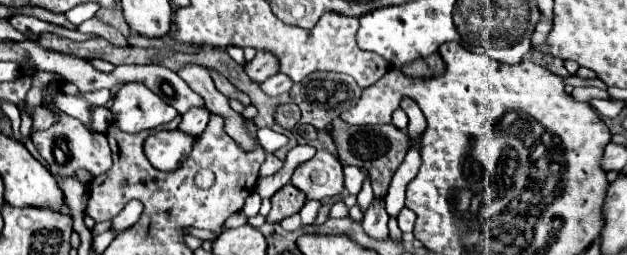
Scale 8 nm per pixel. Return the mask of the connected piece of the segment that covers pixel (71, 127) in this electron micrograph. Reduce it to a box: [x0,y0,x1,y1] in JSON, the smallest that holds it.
[32,82,112,182]

